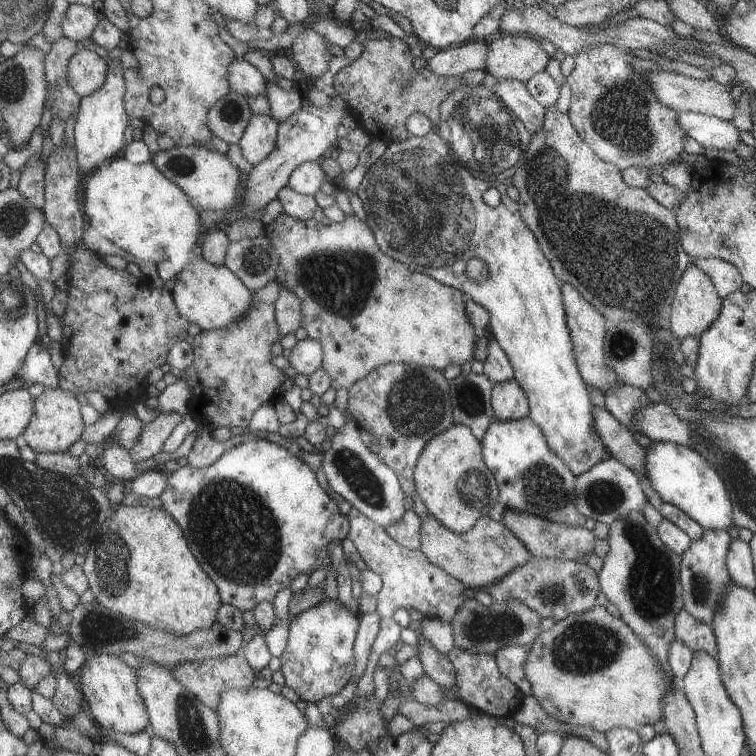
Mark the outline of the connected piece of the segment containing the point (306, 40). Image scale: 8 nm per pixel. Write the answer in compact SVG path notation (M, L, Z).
M312 28L300 32L292 44L292 60L308 80L315 80L328 70L332 52L328 48L326 37Z

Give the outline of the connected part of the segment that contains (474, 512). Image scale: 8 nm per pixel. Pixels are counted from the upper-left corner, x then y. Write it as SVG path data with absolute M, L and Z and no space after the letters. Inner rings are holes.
M455 424L454 428L449 428L448 431L441 432L440 435L429 440L429 444L426 444L425 450L422 451L421 458L418 459L414 476L417 493L426 505L429 514L456 533L470 530L482 516L490 514L490 510L500 499L501 492L498 488L497 477L490 472L489 465L485 463L481 441L473 435L471 428L462 424Z

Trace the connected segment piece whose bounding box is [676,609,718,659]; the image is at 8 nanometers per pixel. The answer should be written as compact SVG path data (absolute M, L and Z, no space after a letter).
M684 609L677 614L676 639L693 652L706 652L717 658L717 640L711 625L700 622Z

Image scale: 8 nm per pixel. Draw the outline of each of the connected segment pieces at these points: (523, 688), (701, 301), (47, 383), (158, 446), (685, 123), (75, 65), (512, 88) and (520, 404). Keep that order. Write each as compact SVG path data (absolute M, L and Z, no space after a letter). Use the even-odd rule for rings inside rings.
M510 644L510 646L502 646L495 654L500 672L507 676L510 682L514 682L518 686L518 690L525 696L531 695L533 691L533 685L530 684L529 678L526 677L525 668L526 656L530 656L530 645L518 646L516 644L512 646Z
M690 264L682 273L677 286L676 298L671 306L670 330L678 340L688 336L700 337L721 314L723 306L724 300L718 294L713 279L697 265Z
M34 344L30 348L21 370L17 373L17 378L28 382L28 384L43 384L47 388L59 386L59 373L52 364L47 347L42 344Z
M162 412L152 422L144 423L140 438L130 448L134 462L141 462L162 451L162 445L174 427L182 420L178 412Z
M682 111L678 114L678 122L700 146L718 148L718 150L734 150L740 144L740 134L730 121L708 116L707 114Z
M92 48L78 49L69 62L69 84L84 98L96 92L109 74L104 59Z
M514 78L498 79L494 92L511 111L515 111L529 133L534 134L542 128L546 108L530 94L525 83Z
M514 377L493 386L491 404L498 420L518 420L529 416L529 398Z

